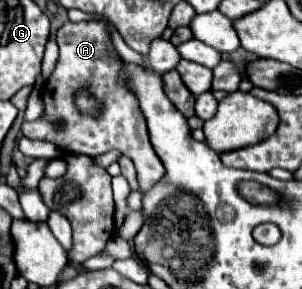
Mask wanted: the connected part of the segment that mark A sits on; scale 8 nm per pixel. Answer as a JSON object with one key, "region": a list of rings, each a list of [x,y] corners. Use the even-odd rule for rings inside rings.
{"region":[[[99,19],[81,23],[69,21],[57,31],[57,45],[59,59],[55,71],[41,91],[43,115],[37,121],[23,123],[23,135],[29,139],[55,143],[61,153],[81,153],[95,157],[117,149],[133,161],[139,189],[151,189],[163,177],[165,167],[149,143],[149,131],[143,119],[143,111],[139,111],[139,101],[135,99],[135,93],[127,87],[127,83],[123,83],[123,59],[119,57],[111,41],[109,25]],[[79,87],[87,87],[87,91],[91,91],[91,97],[101,103],[99,117],[83,115],[83,111],[75,107],[75,95]]]}

